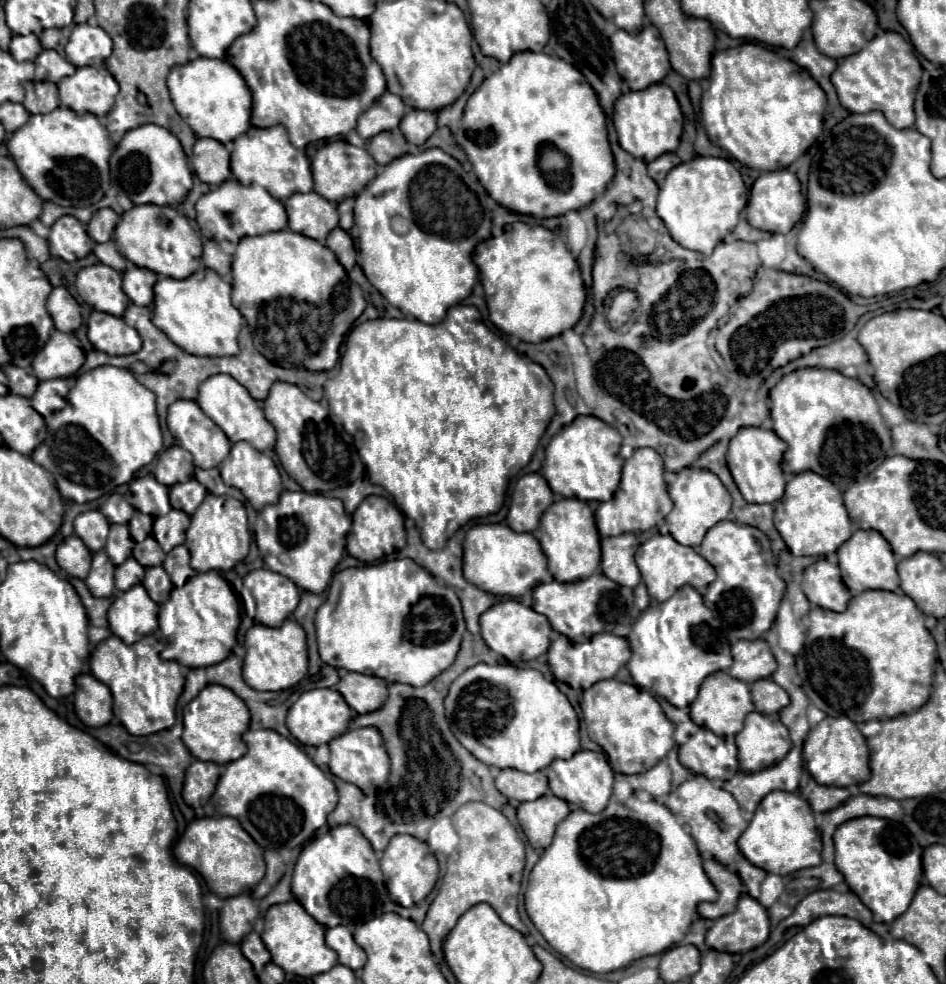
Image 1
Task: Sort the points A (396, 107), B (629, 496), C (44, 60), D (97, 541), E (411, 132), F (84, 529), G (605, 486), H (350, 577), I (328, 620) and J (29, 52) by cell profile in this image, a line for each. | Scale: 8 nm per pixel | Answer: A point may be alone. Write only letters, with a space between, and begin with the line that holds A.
A
B
C
D F
E
G
H I
J

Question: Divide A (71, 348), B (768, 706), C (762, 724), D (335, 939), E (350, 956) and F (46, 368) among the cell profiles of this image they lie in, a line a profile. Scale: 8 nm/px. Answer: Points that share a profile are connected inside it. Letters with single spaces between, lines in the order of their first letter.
A F
B
C
D E

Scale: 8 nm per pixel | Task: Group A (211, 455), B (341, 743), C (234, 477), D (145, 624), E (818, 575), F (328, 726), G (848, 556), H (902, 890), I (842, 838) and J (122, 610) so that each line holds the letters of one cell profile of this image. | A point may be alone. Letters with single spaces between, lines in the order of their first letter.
A
B
C
D J
E
F
G
H I

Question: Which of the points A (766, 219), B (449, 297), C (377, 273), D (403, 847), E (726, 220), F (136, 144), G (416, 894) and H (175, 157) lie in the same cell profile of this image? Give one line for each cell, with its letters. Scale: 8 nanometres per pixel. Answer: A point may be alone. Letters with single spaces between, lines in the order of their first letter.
A
B C
D G
E
F H

